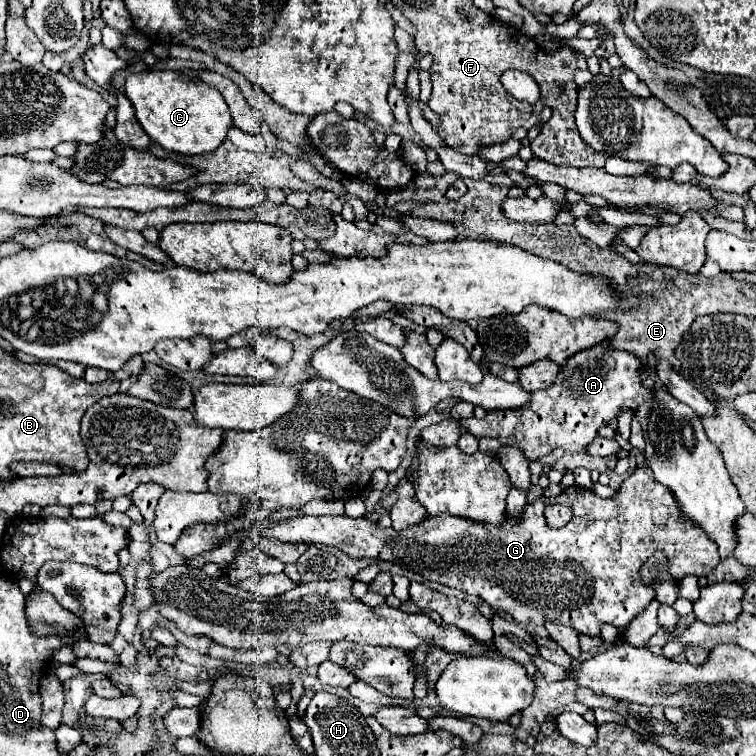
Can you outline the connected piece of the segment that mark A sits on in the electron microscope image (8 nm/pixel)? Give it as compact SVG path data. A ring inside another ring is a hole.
M597 344L587 352L571 356L557 384L535 392L527 408L493 410L482 419L468 418L463 421L466 431L477 438L497 438L503 446L515 446L529 460L537 460L557 446L567 452L583 452L597 436L597 430L611 418L617 418L623 406L635 410L643 400L651 398L651 390L639 382L639 368L639 358L607 348L607 344Z

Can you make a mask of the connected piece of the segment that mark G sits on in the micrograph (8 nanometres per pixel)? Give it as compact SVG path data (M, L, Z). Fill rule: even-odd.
M641 464L637 466L637 470L623 482L623 486L619 488L619 492L615 492L615 496L603 500L599 498L593 490L589 488L583 488L583 486L569 486L565 488L557 498L551 498L551 500L545 500L545 498L537 498L533 504L525 506L525 512L523 512L523 518L521 522L513 522L511 518L505 518L505 524L503 528L487 528L485 524L467 524L467 520L455 520L455 516L427 516L423 522L411 526L411 528L405 528L401 532L393 530L393 528L381 528L379 524L375 522L369 522L367 518L349 518L349 516L295 516L295 518L287 518L287 520L279 520L279 522L271 522L271 520L263 520L259 524L253 524L253 526L245 526L241 532L237 532L233 538L241 538L241 540L247 540L251 538L253 532L261 532L263 538L269 538L269 540L279 540L279 542L307 542L307 544L327 544L327 546L335 546L339 548L341 552L345 552L347 556L351 558L377 558L377 560L389 560L389 562L395 562L411 572L417 572L421 574L423 578L427 580L433 580L433 582L441 582L441 584L447 584L451 588L459 588L467 594L473 594L481 600L485 600L495 612L507 612L515 622L527 622L527 624L545 624L547 620L551 622L561 622L561 624L567 624L571 628L575 628L577 632L581 634L589 634L589 636L599 636L599 628L601 624L609 622L613 624L619 634L623 632L623 628L637 616L645 610L645 606L651 602L653 594L643 594L643 582L639 580L639 568L645 564L645 560L655 552L655 550L663 550L665 556L669 558L669 564L671 564L671 574L675 580L681 580L683 576L687 574L693 574L693 576L707 576L717 564L719 564L719 550L717 550L717 544L713 540L709 540L707 532L699 526L699 524L693 524L691 520L685 520L681 516L681 510L679 510L679 504L675 500L675 496L671 494L671 490L663 484L659 484L651 472L651 468L647 464ZM551 502L559 502L559 504L565 504L565 506L571 506L573 508L573 518L571 522L565 526L565 528L549 528L547 522L545 522L545 516L543 516L543 508Z

